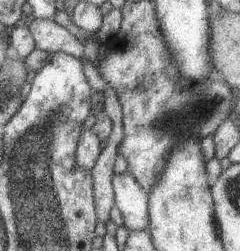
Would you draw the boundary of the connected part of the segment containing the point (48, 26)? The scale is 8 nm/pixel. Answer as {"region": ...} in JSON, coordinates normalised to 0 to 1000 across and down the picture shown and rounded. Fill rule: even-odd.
{"region":[[[146,72],[121,80],[117,120],[142,155],[142,187],[196,211],[263,207],[313,219],[313,151],[271,108],[221,76]]]}

